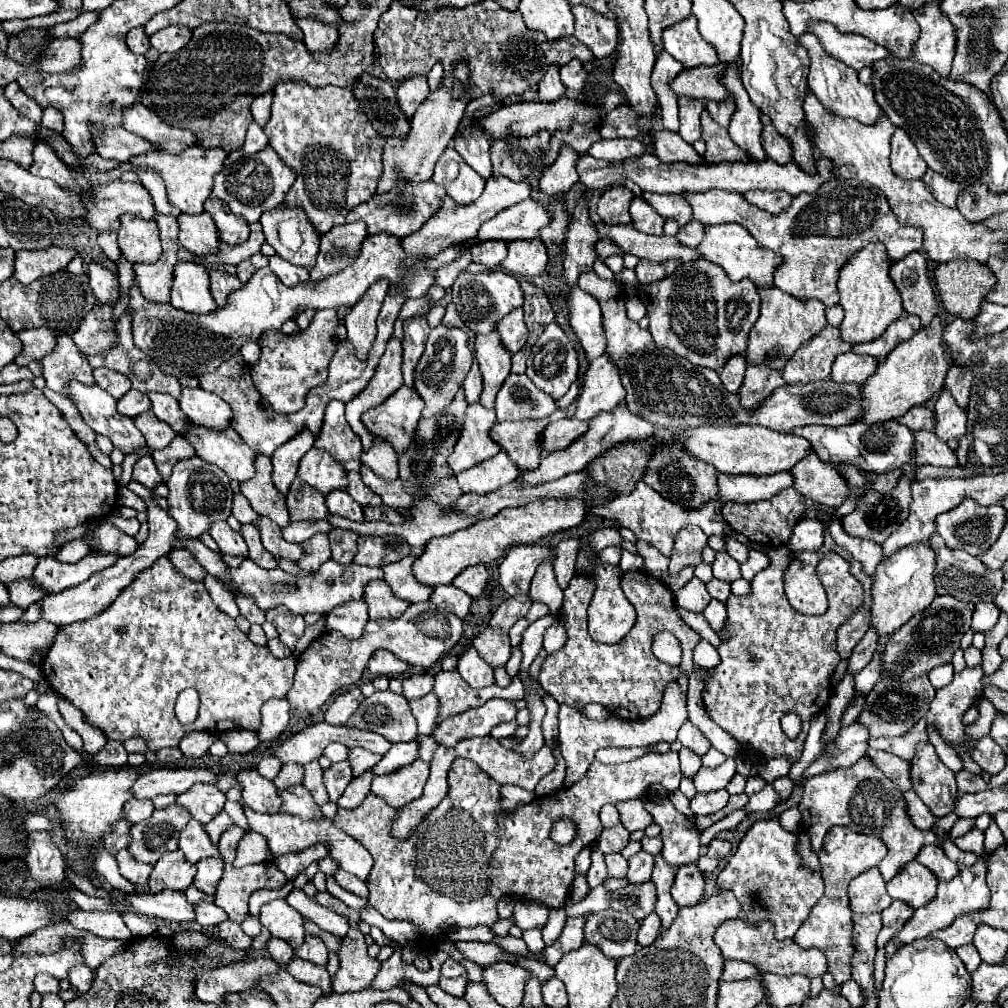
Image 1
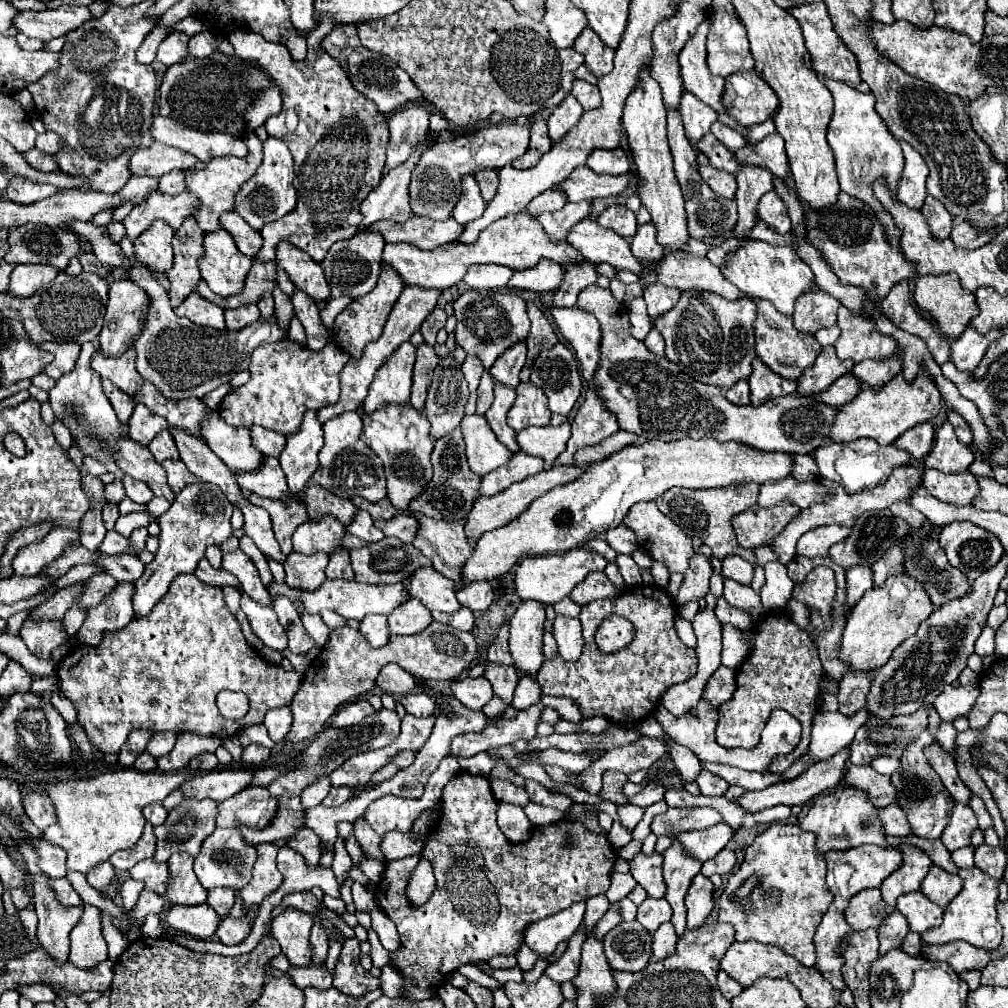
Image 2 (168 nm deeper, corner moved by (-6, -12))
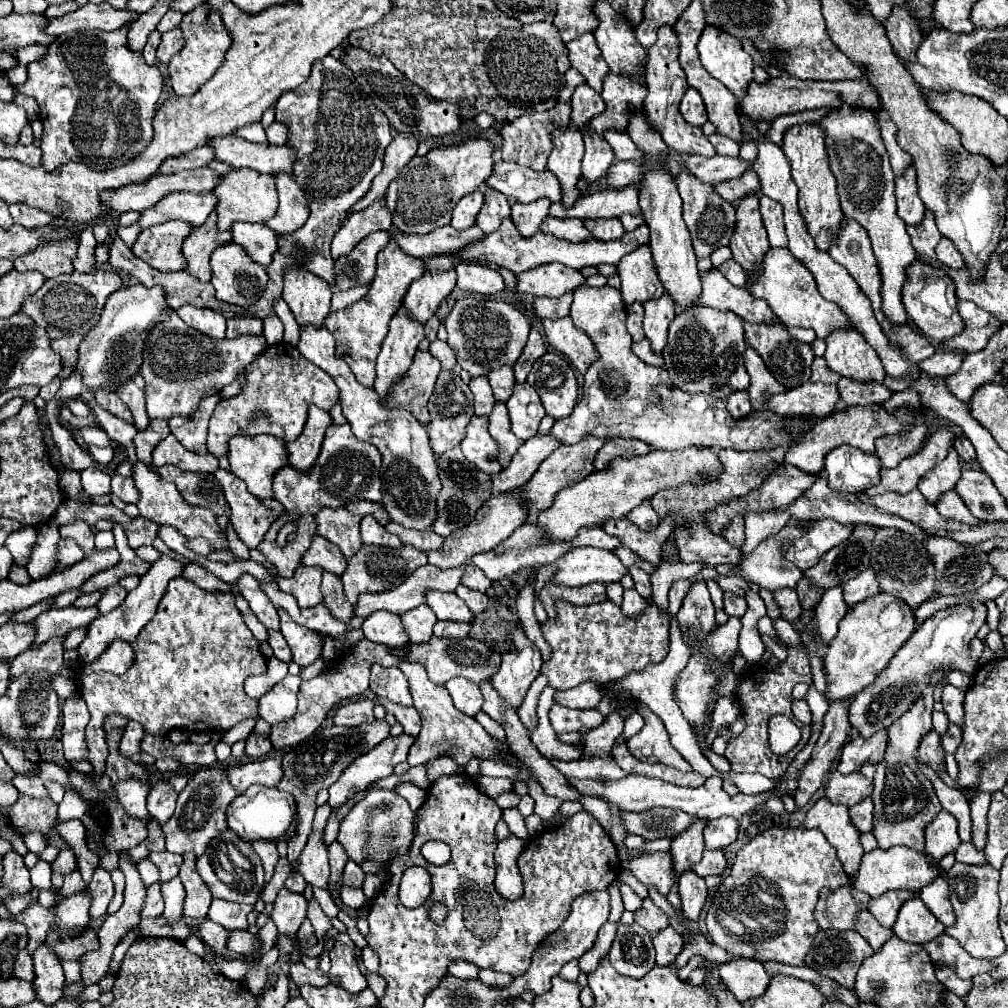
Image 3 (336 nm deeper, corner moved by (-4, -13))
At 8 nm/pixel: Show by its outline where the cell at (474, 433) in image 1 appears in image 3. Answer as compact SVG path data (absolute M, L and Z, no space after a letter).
M473 416L467 424L467 434L461 442L461 450L465 458L475 464L485 474L497 474L501 470L501 464L497 460L499 450L497 442L491 438L487 430L487 418L485 416Z

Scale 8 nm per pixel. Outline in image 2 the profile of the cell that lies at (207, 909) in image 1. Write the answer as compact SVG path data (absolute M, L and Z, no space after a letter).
M253 905L248 914L241 918L225 917L219 923L217 939L225 945L237 945L243 943L243 939L251 933L251 925L257 916L259 905Z

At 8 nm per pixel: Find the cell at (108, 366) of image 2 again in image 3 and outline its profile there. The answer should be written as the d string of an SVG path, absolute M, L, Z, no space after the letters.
M135 374L129 382L125 382L119 390L117 390L117 396L129 406L131 414L133 414L133 420L135 420L135 426L139 430L145 430L145 426L149 424L149 416L145 412L145 396L143 396L143 390L145 390L145 382L139 374Z

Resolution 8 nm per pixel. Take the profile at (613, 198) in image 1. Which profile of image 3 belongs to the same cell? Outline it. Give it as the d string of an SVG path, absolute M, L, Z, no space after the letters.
M597 218L597 220L585 220L585 226L589 232L599 240L617 240L625 234L625 228L619 218Z

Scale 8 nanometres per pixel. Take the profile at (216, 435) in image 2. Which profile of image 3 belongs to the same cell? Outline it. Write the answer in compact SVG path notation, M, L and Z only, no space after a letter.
M257 434L257 436L233 436L229 442L229 450L227 450L227 458L229 458L229 466L231 472L235 476L239 476L245 484L247 490L257 496L257 498L271 498L271 480L273 474L287 464L287 450L285 444L273 436L265 436L265 434Z

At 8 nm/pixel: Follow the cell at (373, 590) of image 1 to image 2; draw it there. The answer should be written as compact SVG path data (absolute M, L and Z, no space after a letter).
M411 597L389 615L389 631L391 635L415 635L431 625L431 621L431 611L419 599Z

